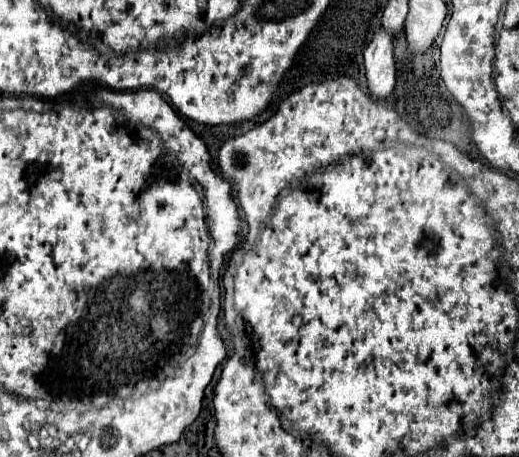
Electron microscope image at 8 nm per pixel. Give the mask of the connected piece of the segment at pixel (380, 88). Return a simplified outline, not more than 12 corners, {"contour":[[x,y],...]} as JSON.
{"contour":[[380,29],[364,51],[368,89],[394,91],[394,41]]}

